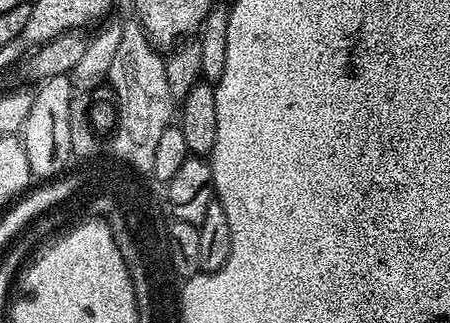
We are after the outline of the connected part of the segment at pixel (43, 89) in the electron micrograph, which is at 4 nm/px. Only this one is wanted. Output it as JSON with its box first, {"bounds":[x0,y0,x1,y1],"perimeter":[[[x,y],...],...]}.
{"bounds":[22,76,72,179],"perimeter":[[[69,76],[48,77],[37,86],[28,119],[22,128],[22,146],[24,155],[28,155],[31,178],[53,179],[67,172],[66,164],[72,161],[72,131],[68,127],[71,96]]]}

